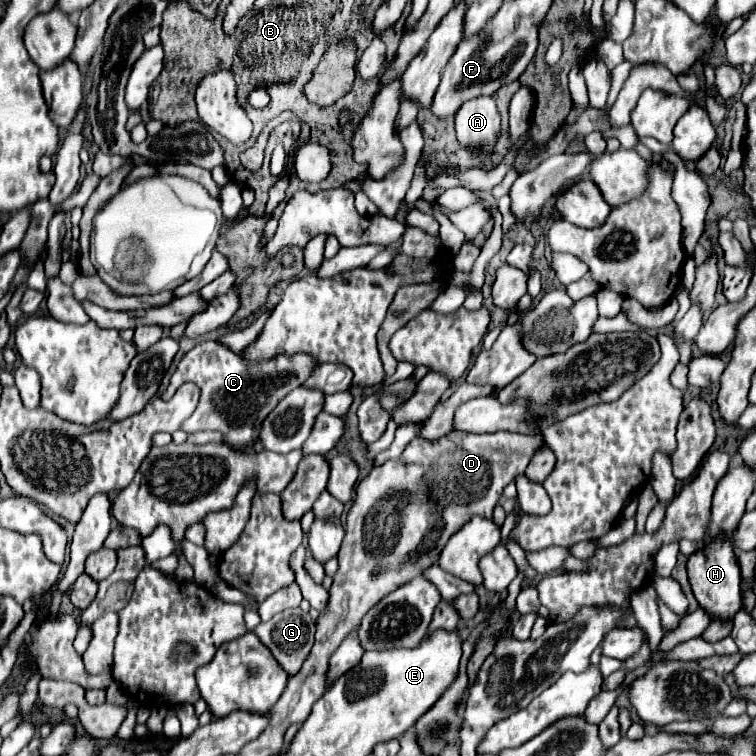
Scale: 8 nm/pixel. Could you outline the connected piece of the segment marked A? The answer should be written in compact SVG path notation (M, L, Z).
M478 96L464 102L454 114L456 134L466 148L492 150L500 130L500 114L490 96Z

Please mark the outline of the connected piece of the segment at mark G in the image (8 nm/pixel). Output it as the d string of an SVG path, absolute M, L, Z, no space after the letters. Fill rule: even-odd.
M300 608L280 612L272 620L258 624L252 632L290 674L302 668L310 654L310 644L314 644L314 620Z

